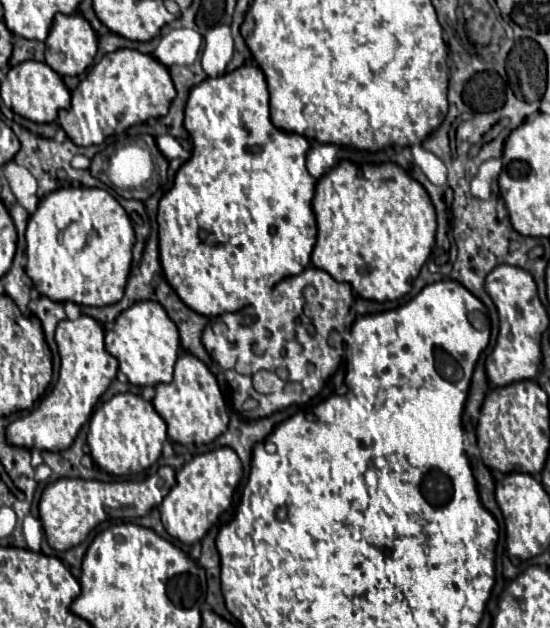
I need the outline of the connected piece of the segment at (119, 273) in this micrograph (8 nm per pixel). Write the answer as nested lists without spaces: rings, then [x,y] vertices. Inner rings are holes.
[[[65,187],[49,193],[29,217],[25,239],[25,273],[41,295],[89,307],[121,301],[130,276],[135,233],[129,215],[107,191]]]

